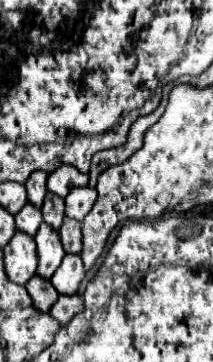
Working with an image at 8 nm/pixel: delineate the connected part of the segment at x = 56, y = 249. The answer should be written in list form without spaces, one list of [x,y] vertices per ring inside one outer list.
[[[42,223],[34,239],[36,239],[36,251],[38,251],[38,271],[36,273],[40,273],[40,277],[44,279],[50,279],[64,257],[60,235],[48,223]]]

